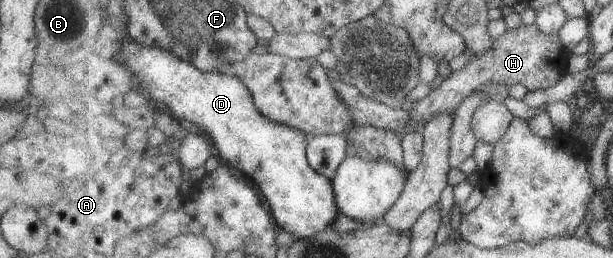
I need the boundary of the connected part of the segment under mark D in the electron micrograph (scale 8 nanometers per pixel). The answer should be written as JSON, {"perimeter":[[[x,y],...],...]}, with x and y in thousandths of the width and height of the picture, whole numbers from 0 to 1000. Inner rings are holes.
{"perimeter":[[[225,159],[209,167],[199,213],[199,236],[215,267],[219,298],[228,314],[228,349],[246,395],[254,395],[261,419],[274,430],[284,457],[294,457],[310,473],[316,504],[336,523],[347,558],[356,601],[365,616],[378,655],[401,678],[418,709],[424,733],[424,756],[444,802],[444,829],[450,841],[452,868],[471,899],[483,926],[507,926],[522,907],[529,888],[540,888],[542,864],[553,849],[555,810],[548,795],[546,729],[540,686],[522,678],[506,647],[501,616],[504,543],[489,500],[470,492],[460,477],[450,477],[431,453],[418,419],[408,345],[387,295],[374,295],[370,283],[333,283],[316,260],[313,244],[297,233],[279,202],[232,174]]]}

